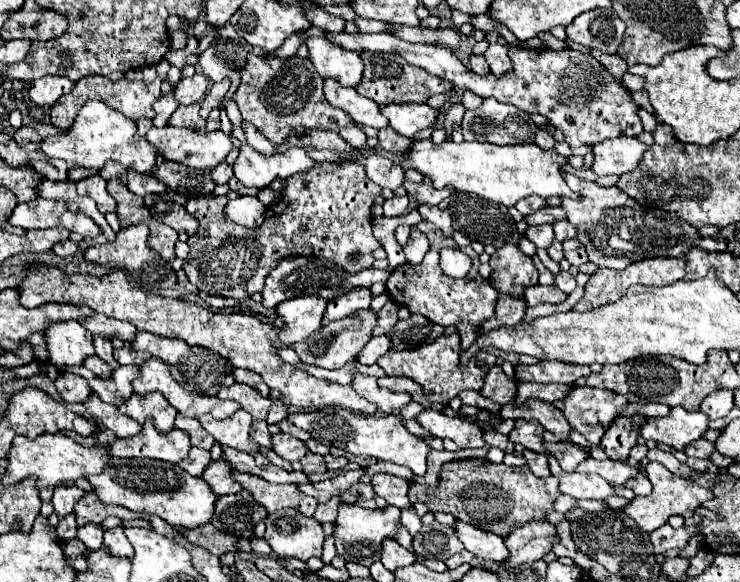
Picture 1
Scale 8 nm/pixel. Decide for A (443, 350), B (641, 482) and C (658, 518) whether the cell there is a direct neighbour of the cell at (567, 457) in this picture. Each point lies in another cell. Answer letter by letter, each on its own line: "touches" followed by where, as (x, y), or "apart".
A: apart
B: apart
C: apart

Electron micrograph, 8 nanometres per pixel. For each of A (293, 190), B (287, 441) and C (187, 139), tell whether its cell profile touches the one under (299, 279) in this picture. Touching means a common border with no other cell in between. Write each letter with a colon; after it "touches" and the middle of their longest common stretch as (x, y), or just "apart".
A: touches (316, 256)
B: apart
C: apart

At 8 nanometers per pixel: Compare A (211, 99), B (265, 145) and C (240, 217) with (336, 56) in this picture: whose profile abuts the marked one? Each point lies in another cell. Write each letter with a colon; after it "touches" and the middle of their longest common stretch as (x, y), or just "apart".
A: apart
B: apart
C: apart

